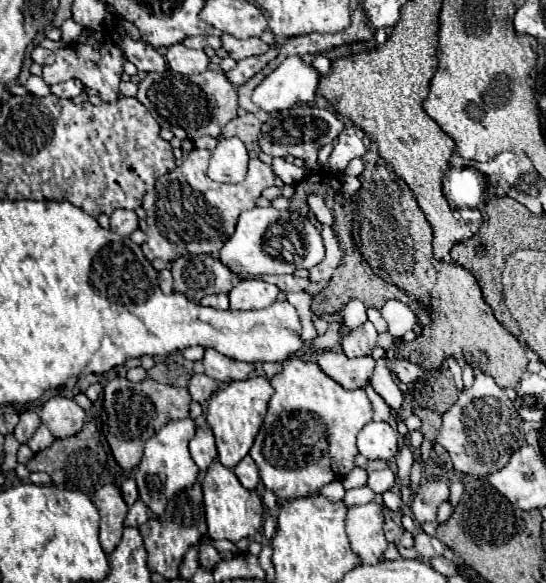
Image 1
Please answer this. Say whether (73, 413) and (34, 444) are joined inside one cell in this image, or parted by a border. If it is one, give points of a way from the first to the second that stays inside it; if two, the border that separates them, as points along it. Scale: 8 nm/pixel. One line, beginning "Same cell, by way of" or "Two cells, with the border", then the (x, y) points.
Two cells, with the border (41, 424), (46, 425), (46, 427), (50, 429), (50, 433), (52, 433), (55, 439)

